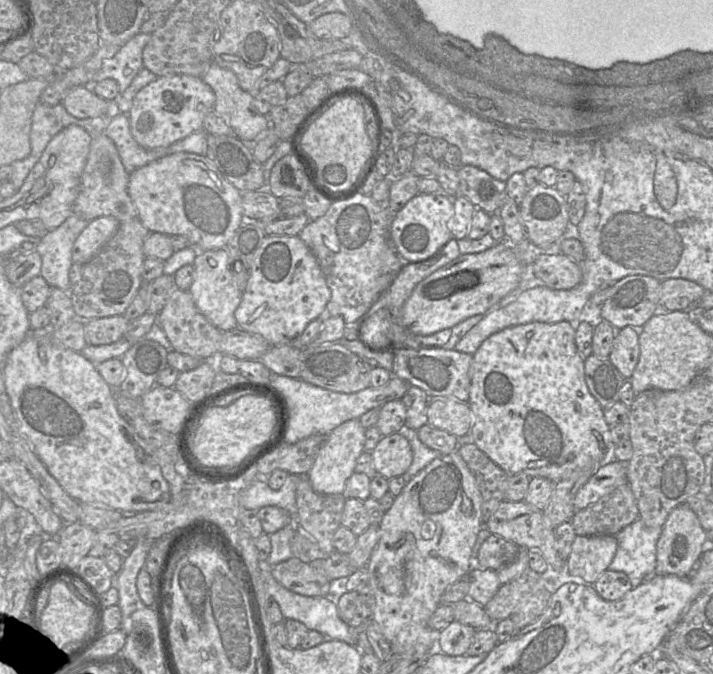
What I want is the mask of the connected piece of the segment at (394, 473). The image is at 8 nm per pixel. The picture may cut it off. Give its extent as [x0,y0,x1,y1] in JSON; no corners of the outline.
[371,432,413,480]

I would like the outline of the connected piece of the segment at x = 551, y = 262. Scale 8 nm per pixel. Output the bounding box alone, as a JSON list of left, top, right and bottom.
[533,254,582,290]

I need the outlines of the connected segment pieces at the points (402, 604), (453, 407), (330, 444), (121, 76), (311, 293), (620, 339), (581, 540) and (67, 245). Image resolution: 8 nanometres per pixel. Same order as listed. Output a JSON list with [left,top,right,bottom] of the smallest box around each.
[[366,450,484,658],[427,397,473,437],[307,419,366,495],[92,33,150,93],[234,236,331,345],[609,326,639,379],[566,535,618,584],[35,213,88,292]]

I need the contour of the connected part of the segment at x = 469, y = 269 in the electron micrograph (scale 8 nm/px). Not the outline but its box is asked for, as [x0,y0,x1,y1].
[399,241,523,335]

